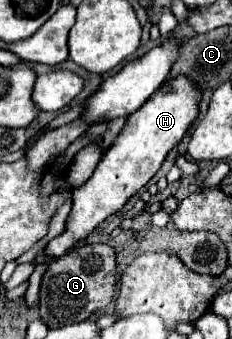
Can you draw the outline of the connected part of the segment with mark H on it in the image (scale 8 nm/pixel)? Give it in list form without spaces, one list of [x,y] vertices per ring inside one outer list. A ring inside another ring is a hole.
[[[177,76],[177,80],[161,86],[137,112],[133,112],[127,118],[121,134],[115,138],[113,146],[103,152],[93,176],[83,186],[73,190],[73,210],[67,218],[65,232],[53,238],[35,258],[35,262],[51,262],[67,254],[79,238],[89,236],[107,216],[119,212],[131,196],[145,188],[145,184],[161,168],[167,154],[183,140],[189,126],[199,118],[199,104],[201,92],[197,92],[197,84],[189,84],[185,76]]]

